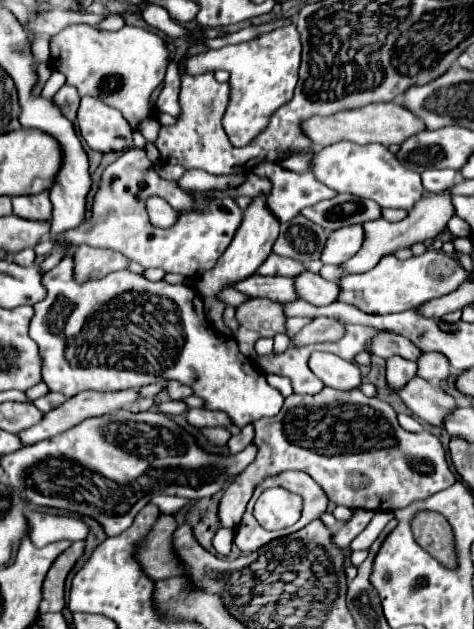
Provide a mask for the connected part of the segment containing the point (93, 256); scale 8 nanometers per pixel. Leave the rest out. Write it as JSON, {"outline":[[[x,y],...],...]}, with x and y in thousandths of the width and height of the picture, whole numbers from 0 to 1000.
{"outline":[[[165,391],[156,397],[156,445],[177,452],[186,445],[207,445],[232,432],[262,429],[270,410],[241,397],[207,397],[194,391]]]}

